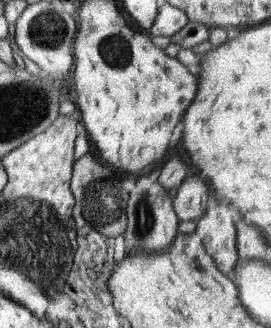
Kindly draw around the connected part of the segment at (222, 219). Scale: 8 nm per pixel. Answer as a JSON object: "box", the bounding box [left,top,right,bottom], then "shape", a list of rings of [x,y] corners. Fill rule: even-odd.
{"box":[196,205,238,275],"shape":[[[213,205],[207,209],[196,224],[196,233],[202,238],[207,253],[217,263],[221,271],[227,275],[234,269],[238,262],[237,232],[235,220],[231,219],[227,205]]]}

